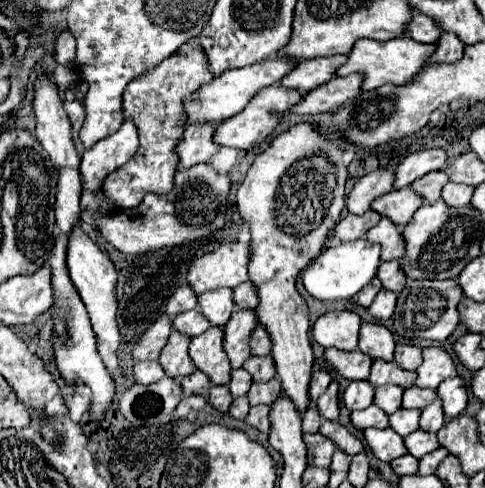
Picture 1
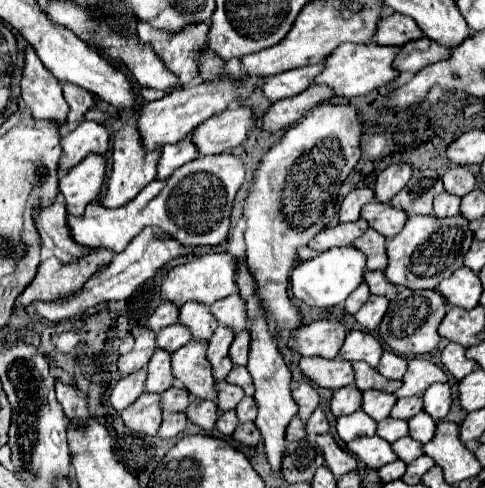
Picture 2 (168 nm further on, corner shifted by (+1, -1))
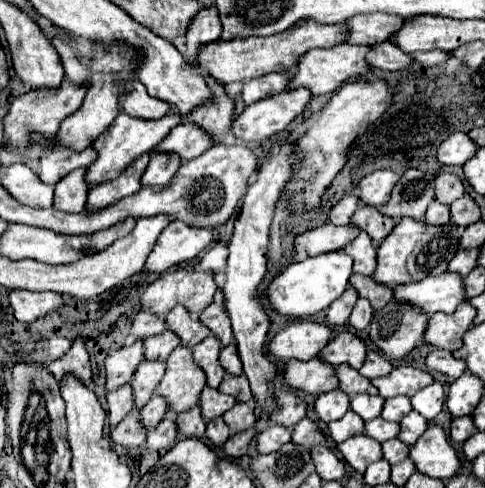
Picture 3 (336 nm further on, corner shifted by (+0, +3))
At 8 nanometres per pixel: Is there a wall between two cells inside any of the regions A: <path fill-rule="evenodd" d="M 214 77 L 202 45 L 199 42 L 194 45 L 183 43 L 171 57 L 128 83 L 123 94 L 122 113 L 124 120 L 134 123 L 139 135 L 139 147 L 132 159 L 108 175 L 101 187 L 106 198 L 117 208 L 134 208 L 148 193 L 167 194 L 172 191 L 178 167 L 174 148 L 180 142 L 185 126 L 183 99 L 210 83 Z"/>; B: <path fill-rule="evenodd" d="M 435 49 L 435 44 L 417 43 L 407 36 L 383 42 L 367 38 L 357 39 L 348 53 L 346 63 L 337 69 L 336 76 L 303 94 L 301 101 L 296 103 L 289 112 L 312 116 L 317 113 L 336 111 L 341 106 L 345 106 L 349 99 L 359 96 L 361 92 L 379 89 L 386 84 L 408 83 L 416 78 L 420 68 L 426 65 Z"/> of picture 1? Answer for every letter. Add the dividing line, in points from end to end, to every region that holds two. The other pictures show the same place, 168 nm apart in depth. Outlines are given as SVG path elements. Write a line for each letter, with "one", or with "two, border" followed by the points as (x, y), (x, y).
A: one
B: two, border (336, 76), (345, 76), (353, 72), (359, 73), (362, 76), (360, 83), (361, 91)

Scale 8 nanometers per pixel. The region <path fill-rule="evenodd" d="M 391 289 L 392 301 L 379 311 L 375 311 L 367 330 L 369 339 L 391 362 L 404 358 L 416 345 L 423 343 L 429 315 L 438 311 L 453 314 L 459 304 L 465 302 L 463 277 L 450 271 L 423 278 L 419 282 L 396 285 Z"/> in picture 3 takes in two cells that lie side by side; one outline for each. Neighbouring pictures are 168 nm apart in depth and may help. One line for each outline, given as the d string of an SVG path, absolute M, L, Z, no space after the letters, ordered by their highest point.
M450 271L391 289L393 302L408 304L427 315L438 311L453 314L465 302L463 277Z
M391 301L384 308L375 311L367 330L369 339L389 361L404 358L416 345L423 343L428 318L429 315L419 312L417 308Z

